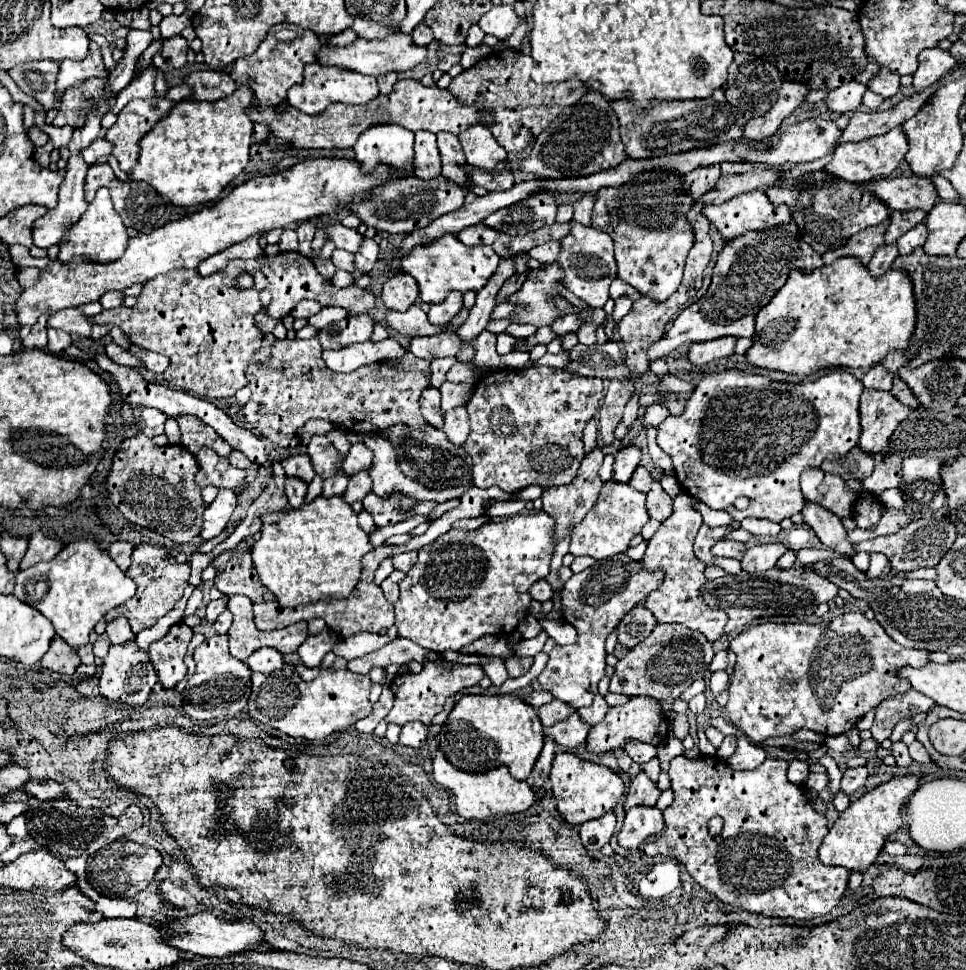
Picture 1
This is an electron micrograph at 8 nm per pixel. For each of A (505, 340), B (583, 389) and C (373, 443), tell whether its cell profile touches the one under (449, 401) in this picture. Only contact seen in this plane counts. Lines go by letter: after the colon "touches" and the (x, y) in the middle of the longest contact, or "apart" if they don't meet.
A: apart
B: touches (470, 395)
C: apart

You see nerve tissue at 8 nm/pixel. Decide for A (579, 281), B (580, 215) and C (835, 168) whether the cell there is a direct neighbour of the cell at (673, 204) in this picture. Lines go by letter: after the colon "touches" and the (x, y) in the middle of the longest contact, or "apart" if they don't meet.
A: touches (612, 245)
B: touches (592, 209)
C: apart

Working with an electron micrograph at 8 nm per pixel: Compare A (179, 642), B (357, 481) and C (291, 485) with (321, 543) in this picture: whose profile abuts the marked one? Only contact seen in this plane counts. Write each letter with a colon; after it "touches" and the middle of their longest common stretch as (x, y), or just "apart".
A: apart
B: touches (345, 500)
C: touches (296, 508)

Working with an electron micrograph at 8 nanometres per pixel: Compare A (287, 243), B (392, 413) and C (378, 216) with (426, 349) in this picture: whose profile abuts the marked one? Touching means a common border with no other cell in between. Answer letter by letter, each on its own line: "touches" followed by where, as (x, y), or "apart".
A: apart
B: touches (417, 356)
C: apart

